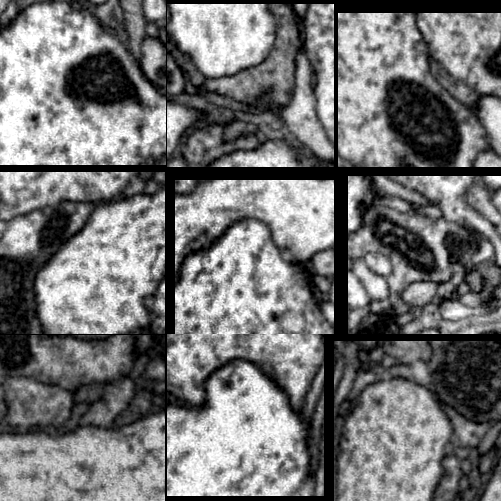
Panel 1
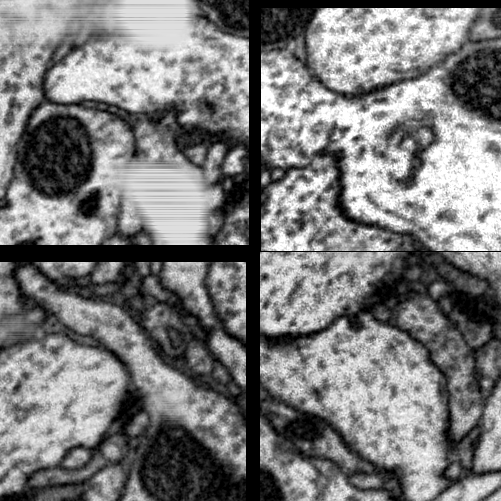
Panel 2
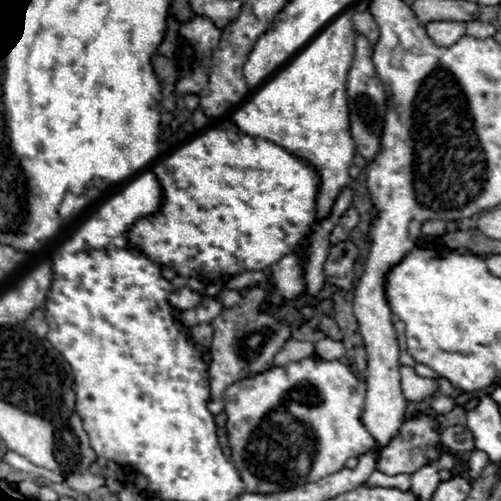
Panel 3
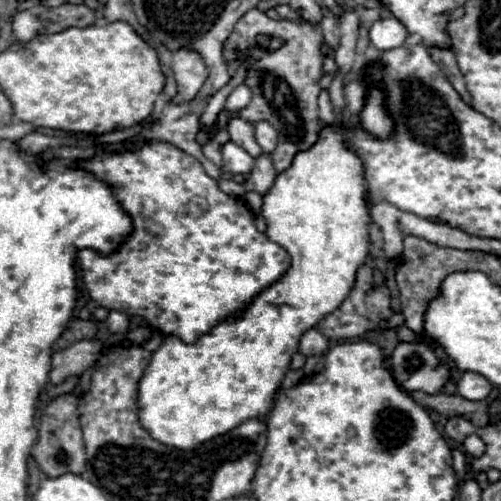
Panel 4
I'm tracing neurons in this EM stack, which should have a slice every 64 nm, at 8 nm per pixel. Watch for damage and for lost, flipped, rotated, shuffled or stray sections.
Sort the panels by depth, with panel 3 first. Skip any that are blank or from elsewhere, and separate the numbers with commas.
3, 2, 1, 4

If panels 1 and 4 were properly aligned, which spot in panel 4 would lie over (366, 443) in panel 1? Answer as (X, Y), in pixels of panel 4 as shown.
(87, 103)

